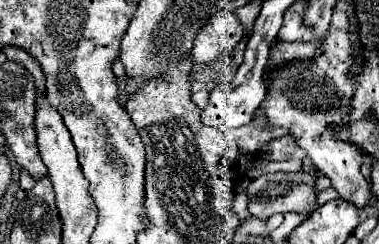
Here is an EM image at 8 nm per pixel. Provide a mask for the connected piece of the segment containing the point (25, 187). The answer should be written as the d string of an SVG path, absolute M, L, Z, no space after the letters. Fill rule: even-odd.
M21 170L21 174L19 174L19 190L17 190L17 198L19 198L19 200L25 198L25 194L33 188L33 184L35 184L35 178L33 178L27 170Z

